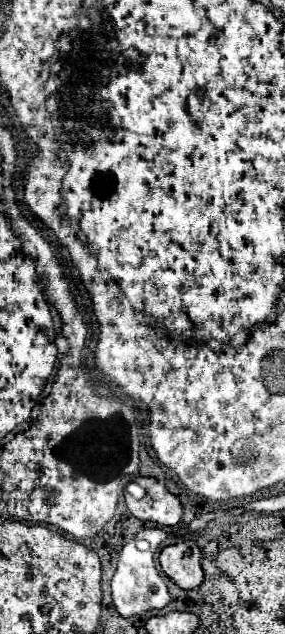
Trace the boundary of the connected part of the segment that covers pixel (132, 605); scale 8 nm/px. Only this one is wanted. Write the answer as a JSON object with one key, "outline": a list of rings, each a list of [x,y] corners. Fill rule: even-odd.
{"outline":[[[142,528],[122,550],[118,558],[118,568],[112,576],[112,600],[120,616],[142,616],[144,612],[152,608],[164,608],[170,602],[168,588],[164,580],[160,578],[156,564],[154,564],[154,552],[156,548],[166,542],[168,534],[162,528]]]}

